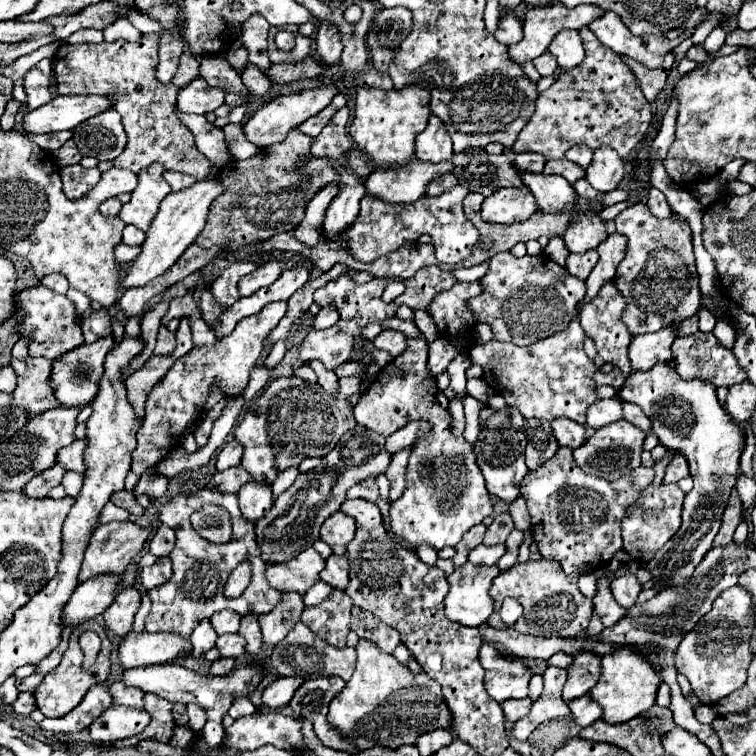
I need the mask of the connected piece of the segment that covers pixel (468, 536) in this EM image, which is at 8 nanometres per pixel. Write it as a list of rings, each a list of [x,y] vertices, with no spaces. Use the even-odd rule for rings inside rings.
[[[478,524],[478,526],[470,528],[470,530],[462,536],[462,540],[456,544],[456,556],[452,558],[452,562],[454,562],[456,568],[464,566],[464,564],[468,562],[468,552],[470,552],[472,548],[476,548],[478,544],[482,544],[484,532],[486,532],[486,526],[484,526],[484,524]]]

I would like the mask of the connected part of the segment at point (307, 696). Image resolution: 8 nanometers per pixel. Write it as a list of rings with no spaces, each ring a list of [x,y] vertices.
[[[338,676],[306,680],[296,690],[296,694],[290,702],[290,708],[292,708],[294,716],[306,718],[312,722],[314,732],[322,740],[322,744],[336,748],[336,750],[346,750],[350,754],[356,754],[358,750],[354,748],[354,744],[346,742],[346,738],[340,732],[334,732],[334,728],[330,728],[330,724],[326,720],[330,700],[344,688],[344,684],[346,682],[340,680]]]

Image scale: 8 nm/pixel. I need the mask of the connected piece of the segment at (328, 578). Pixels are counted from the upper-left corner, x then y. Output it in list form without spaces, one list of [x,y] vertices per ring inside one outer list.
[[[332,554],[328,560],[326,560],[326,568],[320,572],[320,578],[334,586],[334,588],[340,588],[344,590],[348,586],[348,572],[350,572],[350,562],[346,556],[336,556]]]

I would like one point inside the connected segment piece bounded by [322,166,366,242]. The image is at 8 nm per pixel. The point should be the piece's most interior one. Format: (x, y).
(344, 210)

